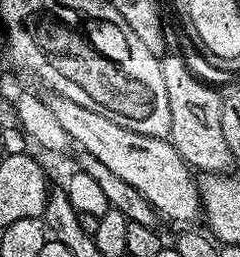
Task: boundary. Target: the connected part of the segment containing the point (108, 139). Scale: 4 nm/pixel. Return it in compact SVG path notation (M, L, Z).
M54 93L46 96L46 103L55 119L65 128L65 133L69 133L72 144L85 154L91 154L101 161L102 164L115 173L129 185L137 189L147 198L158 214L165 220L172 219L179 225L187 225L190 219L200 218L201 204L199 201L199 184L192 168L188 167L186 161L177 153L177 149L166 138L145 137L145 133L133 133L133 129L125 129L125 125L117 125L117 121L109 121L109 117L101 117L101 113L93 113L93 109L85 109L85 105L77 105L77 101L69 101L64 95Z

